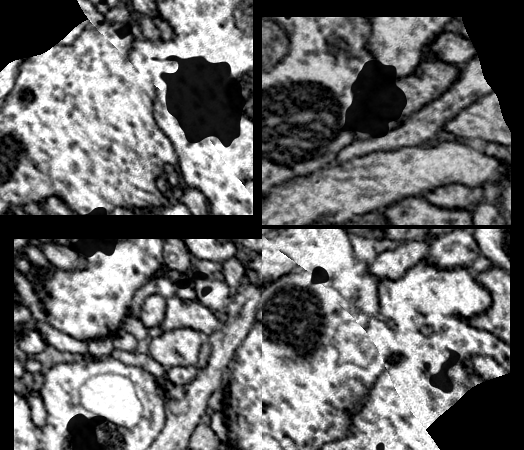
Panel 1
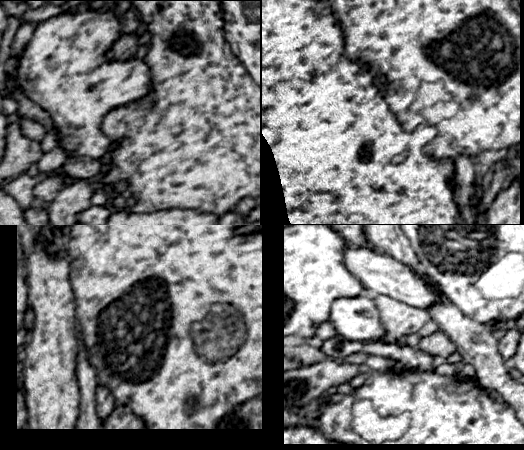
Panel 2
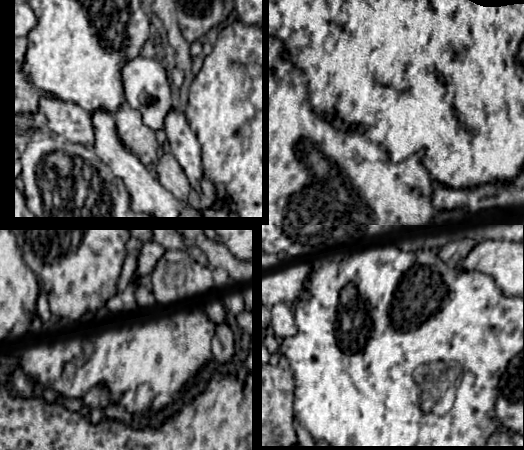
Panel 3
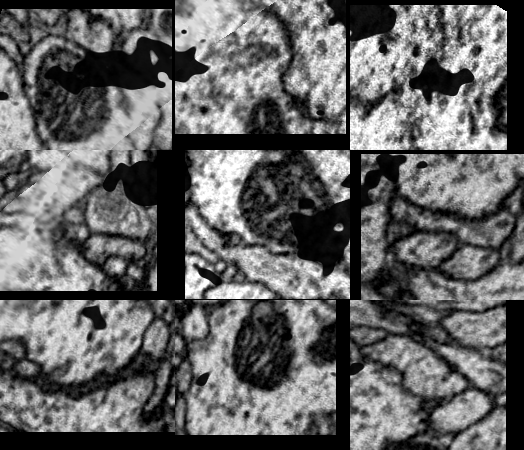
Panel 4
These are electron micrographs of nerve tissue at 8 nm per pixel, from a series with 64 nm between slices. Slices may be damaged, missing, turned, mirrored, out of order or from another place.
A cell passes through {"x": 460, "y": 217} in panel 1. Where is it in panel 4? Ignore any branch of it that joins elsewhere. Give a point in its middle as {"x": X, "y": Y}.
{"x": 427, "y": 249}

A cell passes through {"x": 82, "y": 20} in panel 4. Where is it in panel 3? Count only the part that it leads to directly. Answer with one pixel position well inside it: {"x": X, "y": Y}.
{"x": 69, "y": 123}

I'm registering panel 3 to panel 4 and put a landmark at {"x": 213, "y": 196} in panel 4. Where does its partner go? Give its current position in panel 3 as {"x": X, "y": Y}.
{"x": 237, "y": 238}

